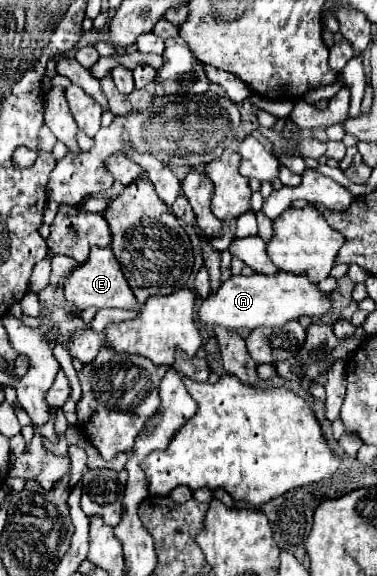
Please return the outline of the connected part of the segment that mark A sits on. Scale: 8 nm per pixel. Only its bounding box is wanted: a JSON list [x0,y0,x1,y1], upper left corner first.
[198,272,330,330]

